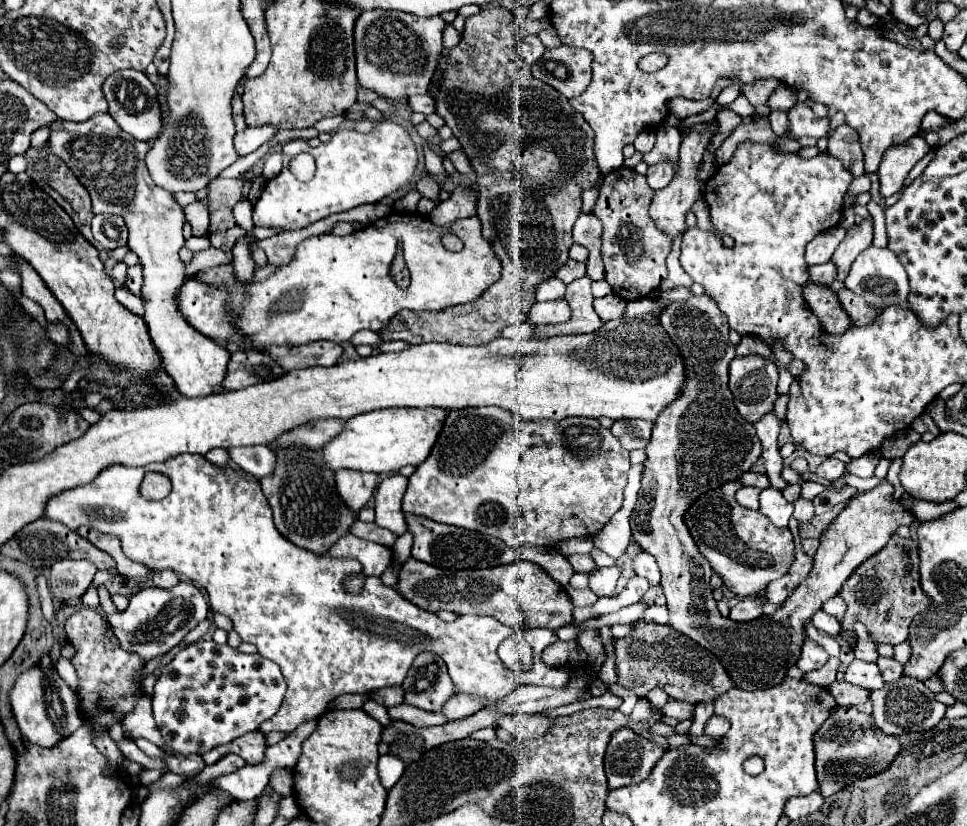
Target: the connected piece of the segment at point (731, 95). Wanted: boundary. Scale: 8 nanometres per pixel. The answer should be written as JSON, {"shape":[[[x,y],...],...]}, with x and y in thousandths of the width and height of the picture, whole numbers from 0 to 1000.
{"shape":[[[762,99],[749,107],[741,117],[741,126],[744,126],[747,131],[753,130],[754,126],[756,126],[764,116],[764,108],[765,104]]]}

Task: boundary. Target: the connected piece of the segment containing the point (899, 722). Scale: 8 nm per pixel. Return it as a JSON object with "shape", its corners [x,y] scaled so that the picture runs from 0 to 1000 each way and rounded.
{"shape":[[[930,821],[913,831],[913,835],[901,838],[903,872],[913,889],[934,889],[934,886],[954,886],[965,881],[977,864],[977,852],[969,850],[965,838],[950,823]]]}

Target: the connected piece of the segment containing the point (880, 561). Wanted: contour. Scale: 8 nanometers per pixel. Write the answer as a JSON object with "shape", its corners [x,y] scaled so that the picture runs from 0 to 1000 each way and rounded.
{"shape":[[[923,646],[921,656],[909,671],[905,671],[905,676],[892,680],[892,685],[888,685],[884,695],[880,695],[880,700],[872,707],[868,722],[876,731],[876,741],[870,755],[882,768],[882,772],[886,772],[882,765],[884,753],[892,753],[905,777],[930,780],[938,775],[942,751],[963,734],[963,724],[952,712],[950,666],[946,656],[942,651]]]}

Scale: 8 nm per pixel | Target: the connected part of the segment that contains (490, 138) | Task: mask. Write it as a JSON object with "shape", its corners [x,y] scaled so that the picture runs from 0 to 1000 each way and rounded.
{"shape":[[[502,7],[497,17],[485,19],[477,51],[471,58],[458,58],[452,85],[456,94],[448,109],[450,136],[468,157],[468,165],[477,172],[495,225],[493,262],[499,271],[499,288],[512,298],[512,281],[524,305],[514,305],[520,320],[520,329],[512,346],[499,354],[499,361],[485,366],[483,370],[471,370],[454,378],[421,378],[413,380],[400,400],[394,400],[396,412],[417,412],[423,416],[435,414],[464,414],[464,416],[502,416],[516,409],[522,395],[543,390],[549,370],[553,368],[551,354],[555,344],[574,334],[576,324],[584,320],[586,305],[593,295],[590,281],[599,262],[601,230],[613,225],[622,208],[613,186],[613,157],[605,143],[588,126],[588,121],[564,99],[549,92],[549,82],[537,70],[535,48],[545,44],[557,44],[562,34],[570,31],[568,22],[562,24],[535,24],[526,12],[518,7]]]}

